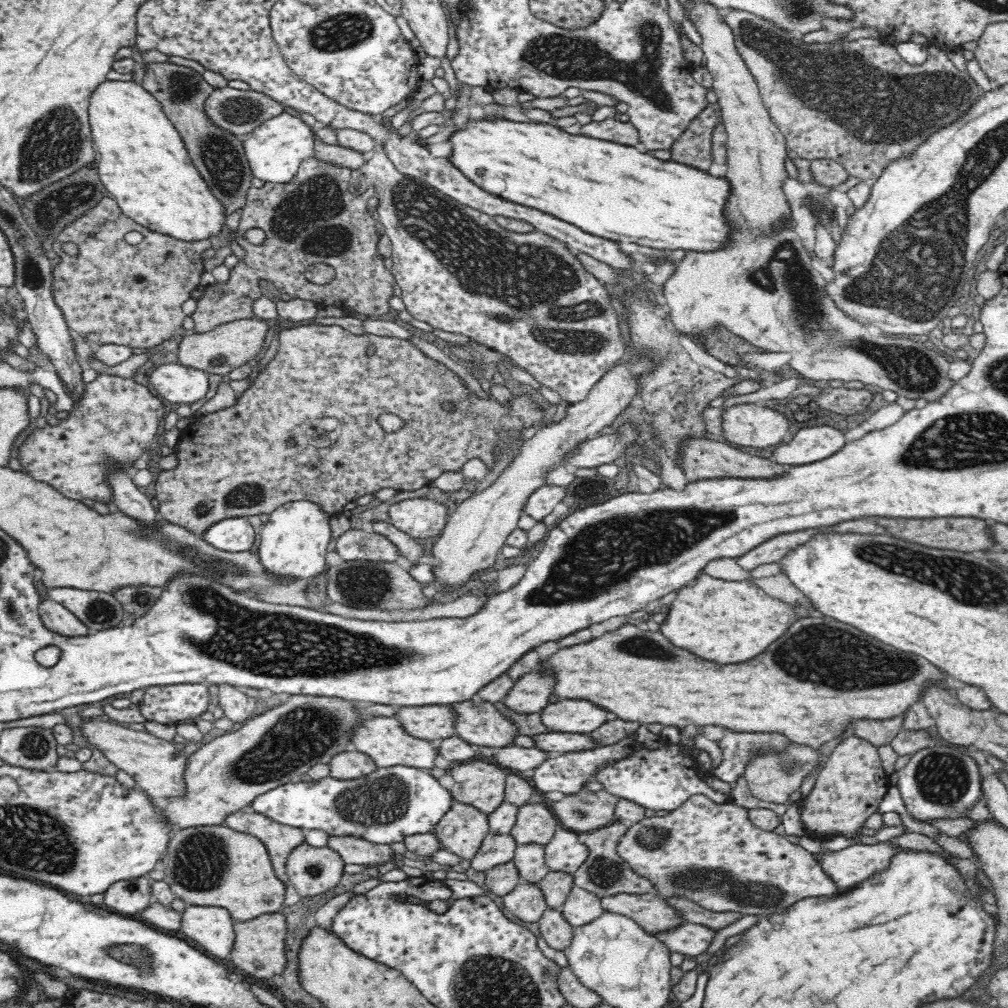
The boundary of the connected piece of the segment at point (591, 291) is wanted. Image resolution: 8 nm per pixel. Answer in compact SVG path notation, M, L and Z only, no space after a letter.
M376 145L376 149L369 154L366 164L361 166L360 171L372 182L375 196L378 197L376 218L384 226L386 230L385 234L389 236L392 243L391 258L393 266L390 271L395 277L396 284L402 291L401 299L404 301L407 311L412 314L414 319L428 322L430 326L436 329L446 330L446 332L458 332L458 334L470 336L475 342L486 345L491 349L501 352L504 356L510 357L518 366L521 366L532 374L539 381L539 384L544 384L544 386L556 390L561 398L564 398L569 403L584 400L588 390L600 380L600 377L604 376L605 372L608 372L613 365L616 365L620 358L626 356L626 350L629 348L629 344L626 344L627 342L622 335L622 331L620 331L620 322L622 322L623 318L614 309L612 296L603 286L604 284L598 281L593 274L590 274L581 265L576 251L570 249L561 240L537 230L533 232L512 232L511 230L506 230L497 218L456 202L456 200L446 196L437 188L430 187L422 179L406 176L398 172L395 164L381 149L380 145Z

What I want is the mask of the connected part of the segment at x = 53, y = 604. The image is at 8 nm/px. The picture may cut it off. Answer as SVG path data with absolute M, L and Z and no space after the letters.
M45 599L40 602L38 612L45 628L56 634L68 637L88 635L88 628L55 600Z

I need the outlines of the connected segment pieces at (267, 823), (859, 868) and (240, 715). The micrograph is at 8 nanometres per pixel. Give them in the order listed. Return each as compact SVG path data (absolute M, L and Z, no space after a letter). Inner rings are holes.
M250 806L230 812L228 816L224 816L223 824L262 841L271 856L276 877L284 884L289 884L286 862L292 850L304 842L305 830L280 824L266 815L250 810Z
M808 834L801 836L798 844L815 856L815 860L818 860L818 864L824 869L824 873L838 887L838 892L848 892L850 888L854 888L856 884L866 880L868 876L884 870L890 864L890 858L901 850L900 848L894 848L894 846L890 847L890 844L886 841L874 845L855 844L838 851L829 851L822 846L820 838ZM818 856L820 858L817 858Z
M218 684L219 704L224 711L224 716L232 722L244 722L252 718L256 708L256 698L250 697L236 686L231 684Z

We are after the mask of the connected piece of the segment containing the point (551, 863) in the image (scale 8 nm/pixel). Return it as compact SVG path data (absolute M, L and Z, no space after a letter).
M564 826L558 828L552 840L543 845L546 864L551 871L574 874L588 858L589 848L578 840L578 835Z

